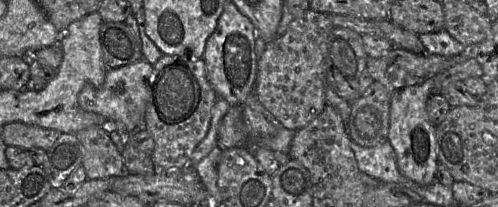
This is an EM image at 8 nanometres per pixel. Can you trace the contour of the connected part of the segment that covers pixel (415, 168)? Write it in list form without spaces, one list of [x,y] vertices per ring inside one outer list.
[[[434,76],[420,84],[408,86],[394,92],[390,103],[390,126],[388,141],[396,153],[400,172],[421,185],[429,185],[436,180],[438,155],[435,126],[427,115],[427,102],[434,93]]]

